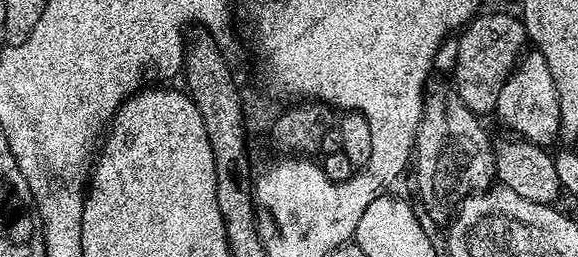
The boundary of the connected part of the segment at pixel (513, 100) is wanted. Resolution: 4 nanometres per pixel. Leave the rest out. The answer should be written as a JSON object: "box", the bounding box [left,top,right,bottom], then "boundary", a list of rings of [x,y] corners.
{"box":[496,49,562,147],"boundary":[[[531,49],[514,67],[508,76],[504,88],[500,88],[496,115],[507,126],[511,135],[535,142],[537,146],[549,147],[550,141],[562,130],[560,116],[560,96],[556,96],[556,84],[552,80],[552,72],[548,72],[548,64],[540,52]]]}

